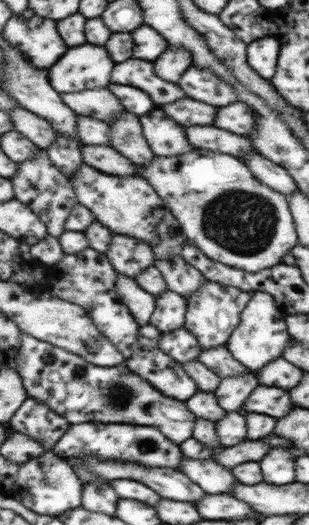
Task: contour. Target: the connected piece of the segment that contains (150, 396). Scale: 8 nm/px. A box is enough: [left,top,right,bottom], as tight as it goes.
[16,333,196,444]

